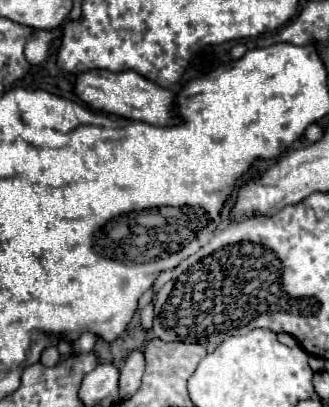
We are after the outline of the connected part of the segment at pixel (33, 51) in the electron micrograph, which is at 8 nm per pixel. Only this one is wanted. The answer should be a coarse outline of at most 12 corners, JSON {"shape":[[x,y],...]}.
{"shape":[[33,31],[25,45],[25,59],[39,65],[47,57],[47,43],[57,31]]}

